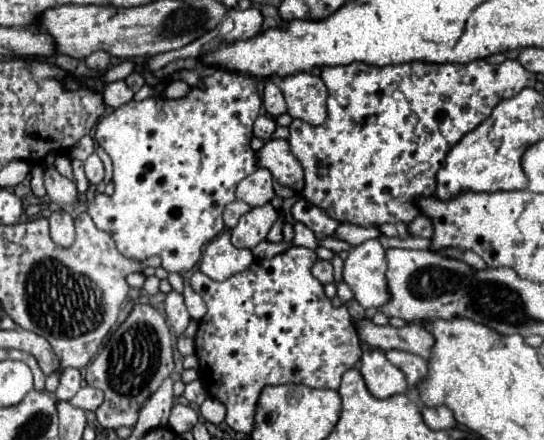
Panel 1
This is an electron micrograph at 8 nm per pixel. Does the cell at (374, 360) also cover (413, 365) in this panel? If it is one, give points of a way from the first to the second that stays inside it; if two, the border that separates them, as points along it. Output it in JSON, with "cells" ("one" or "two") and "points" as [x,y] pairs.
{"cells":"two","points":[[385,352],[388,361],[404,372],[411,390]]}

